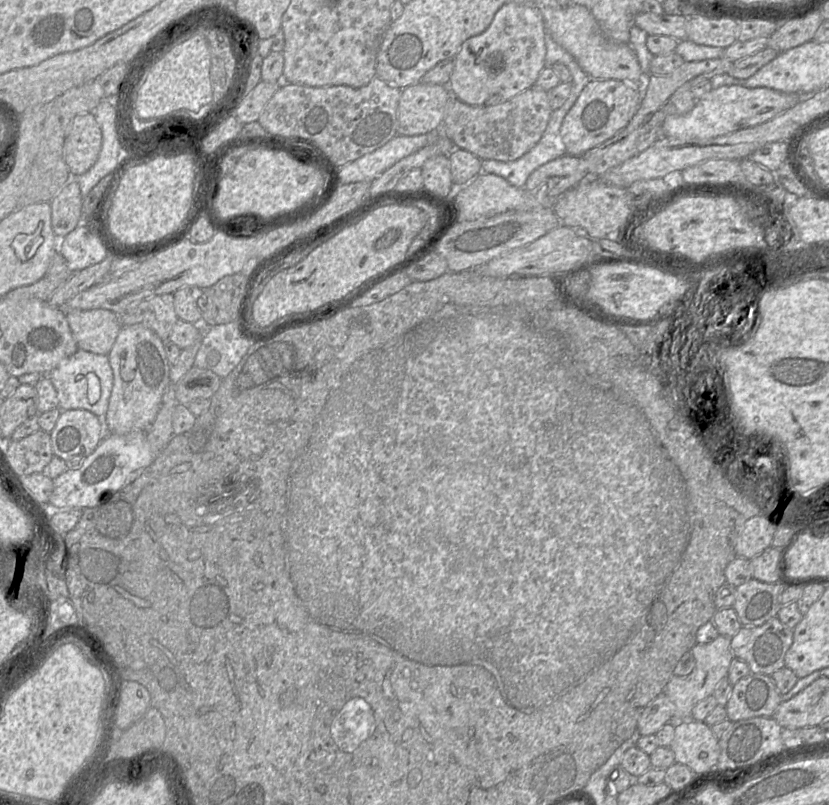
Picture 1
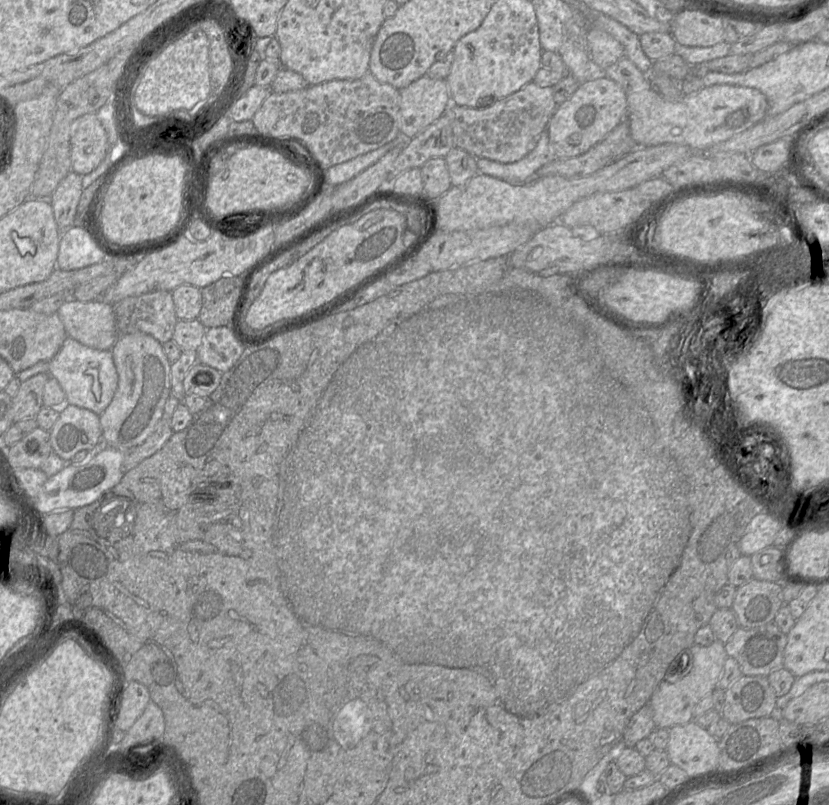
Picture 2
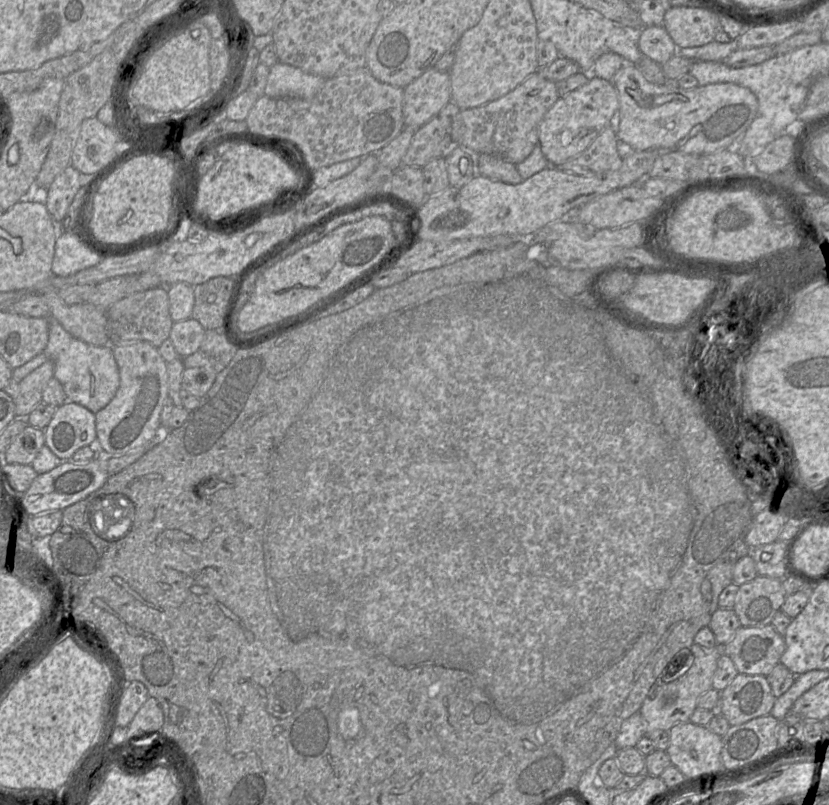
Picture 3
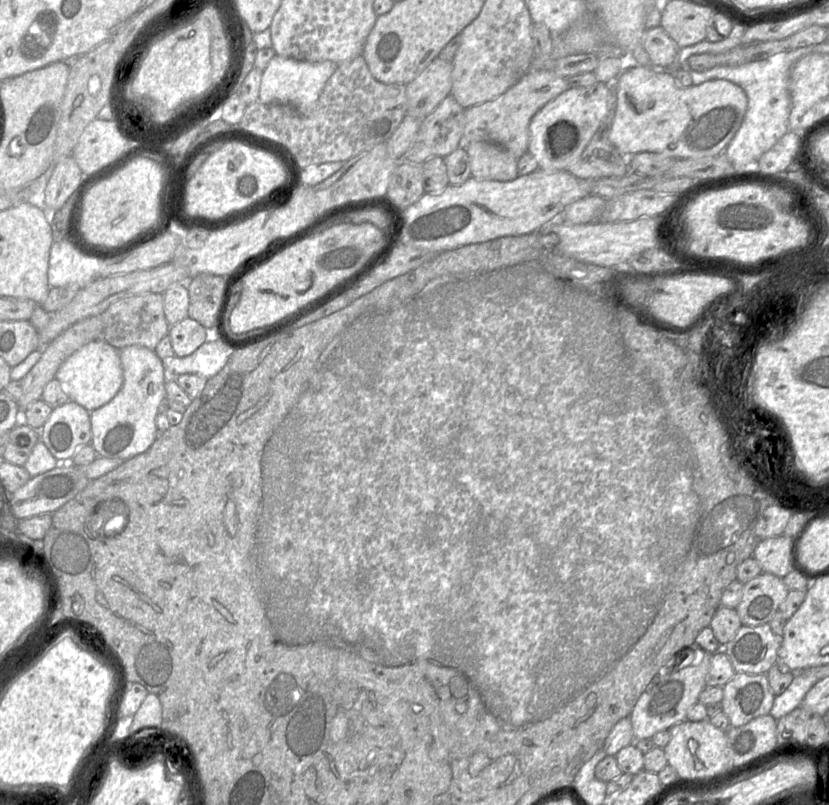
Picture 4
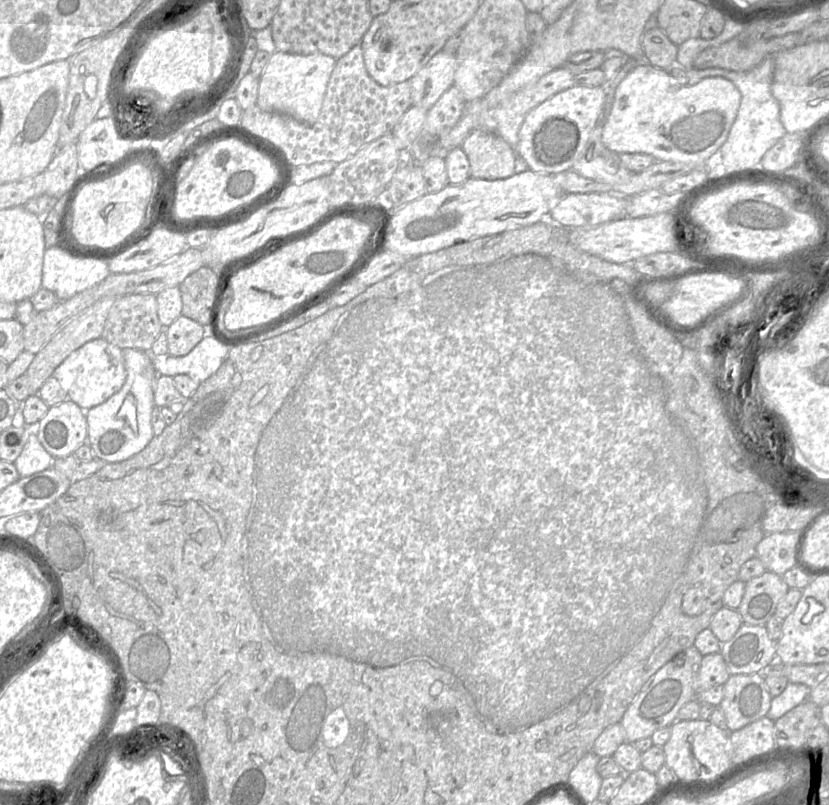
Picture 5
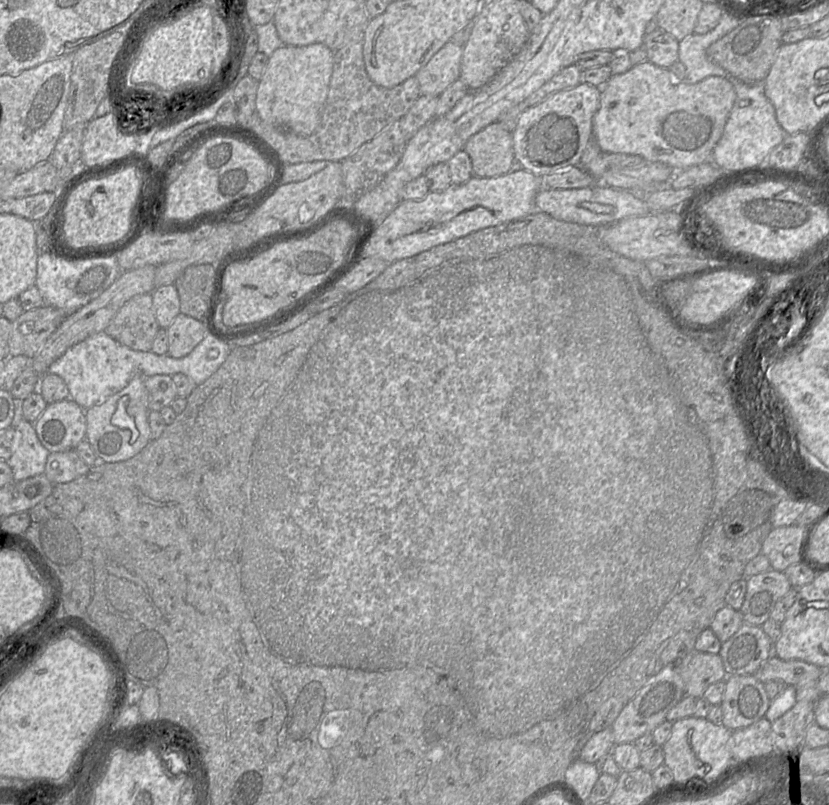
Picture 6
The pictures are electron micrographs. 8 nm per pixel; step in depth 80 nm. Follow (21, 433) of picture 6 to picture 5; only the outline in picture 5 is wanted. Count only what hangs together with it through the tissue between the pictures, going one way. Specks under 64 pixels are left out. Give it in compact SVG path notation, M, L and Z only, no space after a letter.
M30 430L22 452L13 462L20 477L27 477L52 467L54 458L46 451L36 433Z

